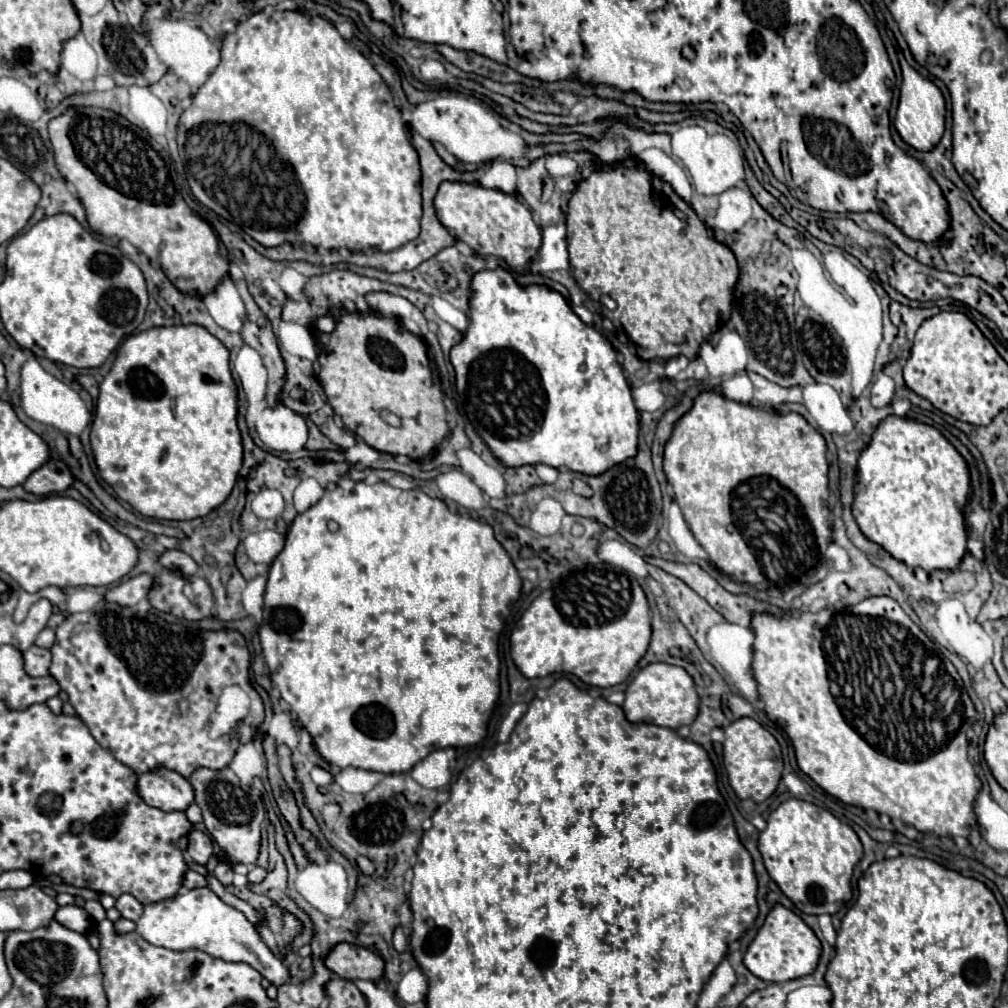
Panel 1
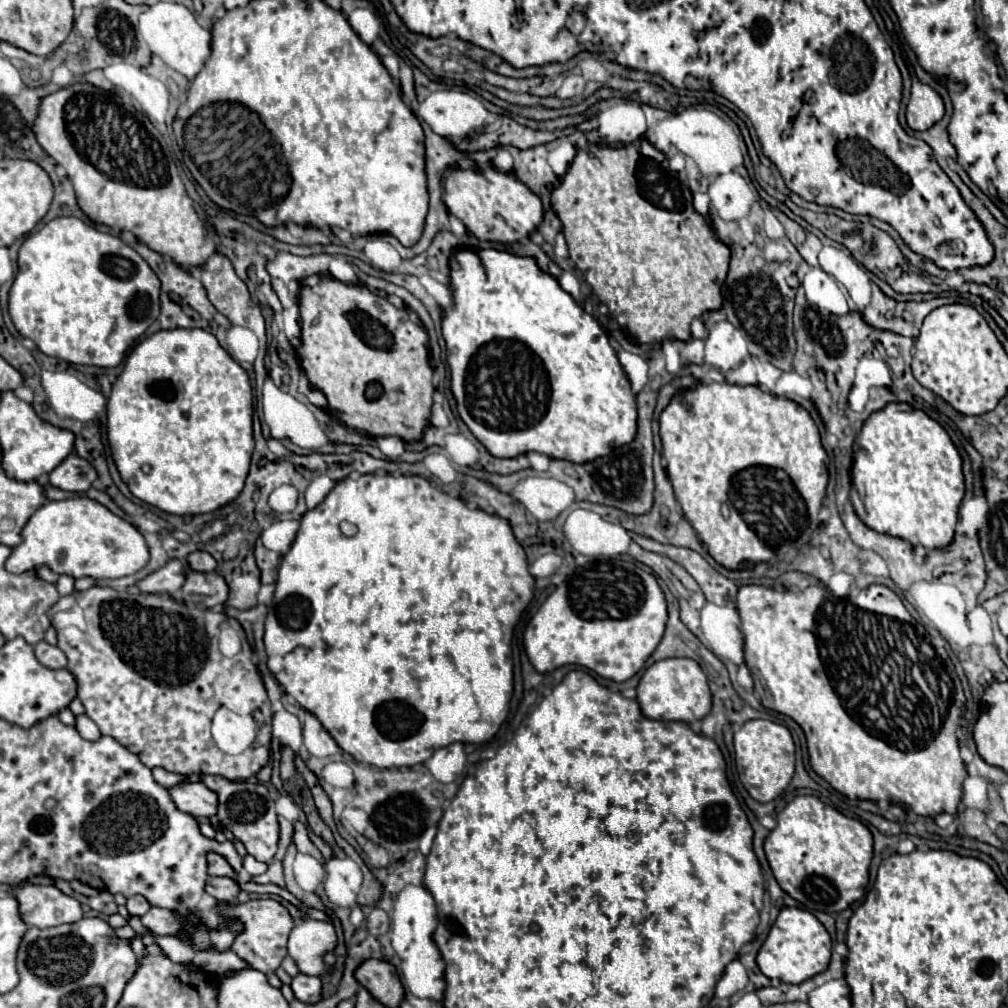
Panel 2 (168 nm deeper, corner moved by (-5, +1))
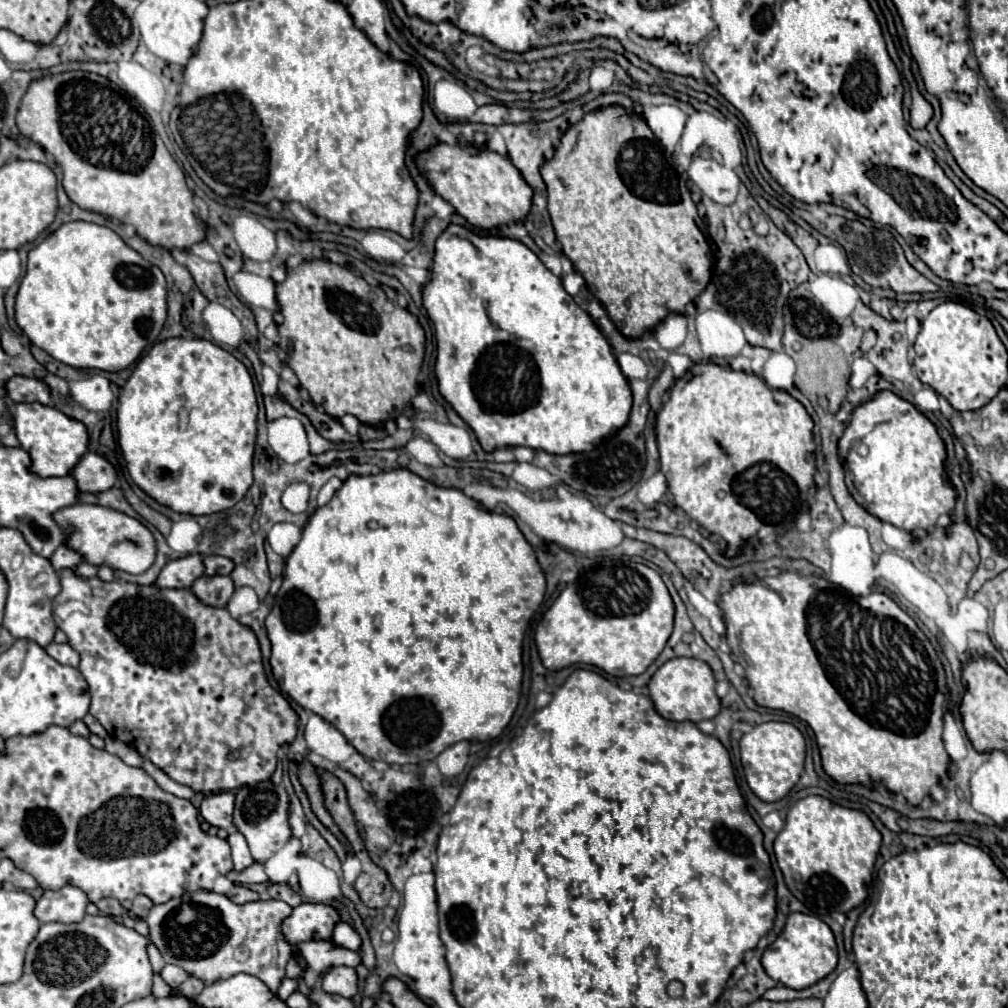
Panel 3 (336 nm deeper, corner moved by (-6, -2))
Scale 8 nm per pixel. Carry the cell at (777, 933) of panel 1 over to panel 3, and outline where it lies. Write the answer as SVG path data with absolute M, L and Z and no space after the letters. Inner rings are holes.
M792 913L786 919L782 933L762 955L764 971L774 981L780 981L790 989L806 989L818 983L836 967L836 961L838 961L838 949L836 949L834 933L824 921L806 913Z

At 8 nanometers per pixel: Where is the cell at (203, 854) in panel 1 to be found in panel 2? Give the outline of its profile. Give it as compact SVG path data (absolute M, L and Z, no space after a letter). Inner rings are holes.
M211 852L211 854L207 856L207 864L209 864L209 874L211 874L211 876L229 876L229 878L239 878L239 874L229 866L229 862L227 862L223 856L215 854L215 852Z

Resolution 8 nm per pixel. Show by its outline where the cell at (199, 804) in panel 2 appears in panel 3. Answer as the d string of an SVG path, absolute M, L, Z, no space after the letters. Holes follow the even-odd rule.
M230 791L206 795L204 801L200 803L200 815L204 817L204 821L222 829L228 829L232 825L230 821L232 811L234 811L234 793Z

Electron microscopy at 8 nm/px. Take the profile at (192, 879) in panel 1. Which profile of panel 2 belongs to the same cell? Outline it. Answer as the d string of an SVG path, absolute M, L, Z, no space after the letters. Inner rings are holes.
M211 876L207 880L205 892L211 894L217 902L233 902L239 896L241 888L233 878L213 878Z

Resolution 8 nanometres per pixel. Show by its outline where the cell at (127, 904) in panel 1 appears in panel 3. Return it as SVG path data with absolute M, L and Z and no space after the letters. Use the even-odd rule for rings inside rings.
M138 895L134 901L132 901L132 913L136 913L138 917L146 917L148 911L152 909L152 901L146 897L146 895Z

